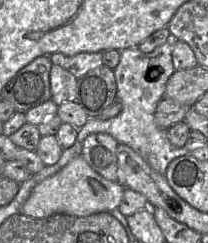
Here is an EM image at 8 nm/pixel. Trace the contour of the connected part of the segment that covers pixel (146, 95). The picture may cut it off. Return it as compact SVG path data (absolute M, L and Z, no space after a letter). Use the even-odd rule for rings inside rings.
M168 41L150 53L144 53L137 47L118 51L121 51L120 61L113 71L117 83L116 101L123 105L123 109L117 116L107 120L89 118L79 128L76 141L83 144L90 134L107 133L119 144L135 150L155 171L165 174L174 159L190 153L187 145L175 147L168 139L167 130L159 128L155 123L157 105L165 96L166 84L175 72L172 61L173 42Z

